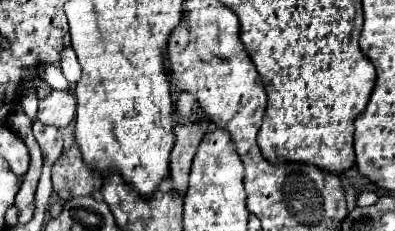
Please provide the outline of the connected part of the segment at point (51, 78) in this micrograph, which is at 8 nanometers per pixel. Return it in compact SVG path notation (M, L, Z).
M54 64L40 66L38 68L38 76L54 90L70 90L70 82L64 78L60 66L54 66Z

